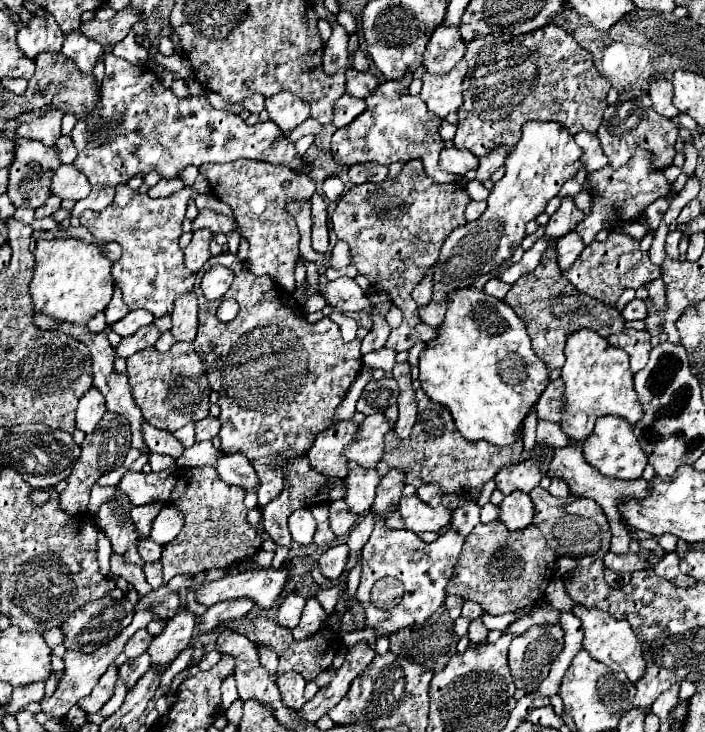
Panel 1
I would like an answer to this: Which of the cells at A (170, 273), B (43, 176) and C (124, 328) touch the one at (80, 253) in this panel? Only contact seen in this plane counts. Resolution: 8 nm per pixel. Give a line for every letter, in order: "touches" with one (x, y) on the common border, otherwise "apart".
A: touches (111, 275)
B: apart
C: apart

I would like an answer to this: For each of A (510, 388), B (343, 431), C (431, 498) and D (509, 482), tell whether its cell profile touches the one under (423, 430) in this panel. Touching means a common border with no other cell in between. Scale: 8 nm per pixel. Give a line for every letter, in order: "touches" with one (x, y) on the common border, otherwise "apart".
A: touches (458, 429)
B: apart
C: touches (435, 484)
D: touches (500, 468)

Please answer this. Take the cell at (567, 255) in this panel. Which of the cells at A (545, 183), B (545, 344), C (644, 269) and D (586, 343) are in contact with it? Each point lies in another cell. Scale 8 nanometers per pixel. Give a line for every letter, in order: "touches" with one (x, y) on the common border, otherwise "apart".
A: apart
B: touches (556, 259)
C: touches (574, 261)
D: apart

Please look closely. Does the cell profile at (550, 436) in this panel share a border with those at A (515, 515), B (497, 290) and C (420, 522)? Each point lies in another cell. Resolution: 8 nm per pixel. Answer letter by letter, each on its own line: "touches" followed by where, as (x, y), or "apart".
A: apart
B: apart
C: apart

